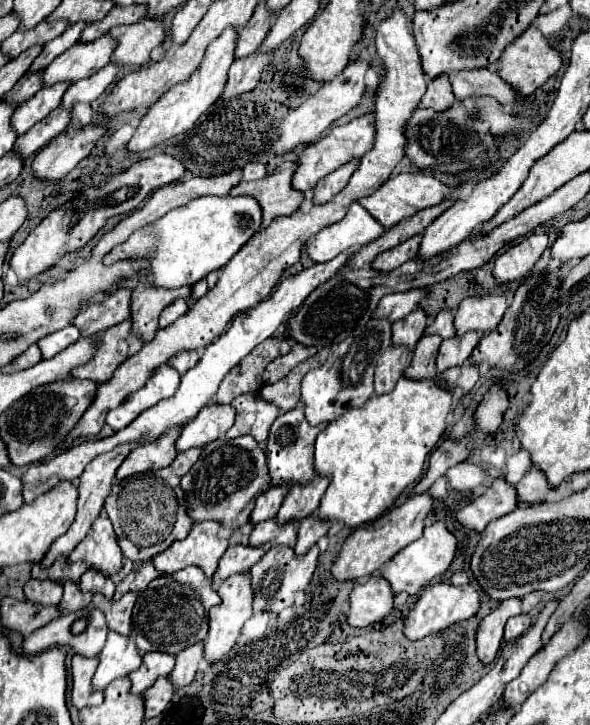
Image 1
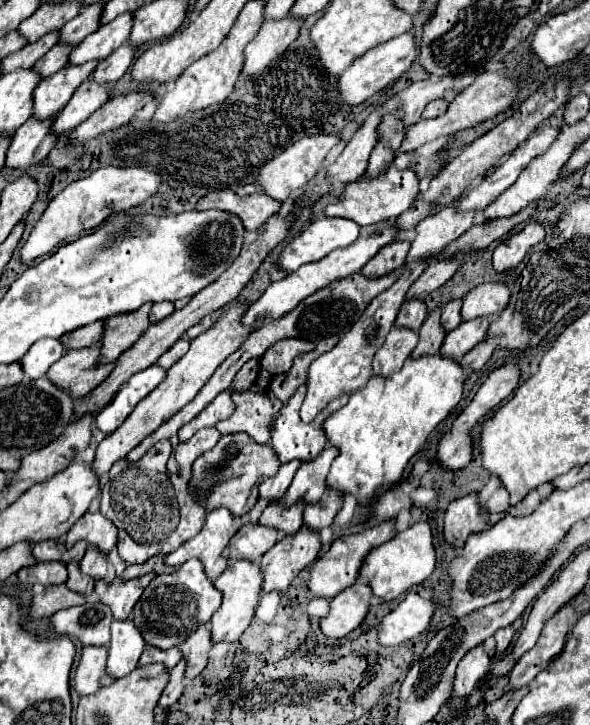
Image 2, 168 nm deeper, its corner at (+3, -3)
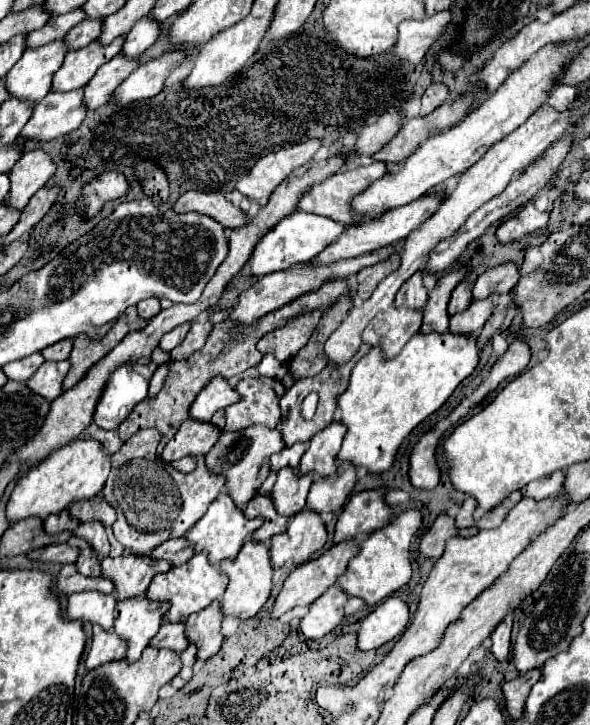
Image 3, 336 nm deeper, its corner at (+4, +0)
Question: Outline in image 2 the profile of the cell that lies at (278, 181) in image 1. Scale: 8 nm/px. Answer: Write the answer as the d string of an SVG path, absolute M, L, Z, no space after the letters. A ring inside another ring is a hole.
M219 191L199 199L195 209L221 209L227 213L235 213L243 221L243 227L247 231L257 231L273 213L281 209L281 203L267 197L263 191L257 191L249 197L237 197L233 191Z

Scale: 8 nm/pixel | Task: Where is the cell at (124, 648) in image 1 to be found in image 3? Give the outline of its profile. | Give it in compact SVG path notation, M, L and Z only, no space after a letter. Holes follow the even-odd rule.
M132 598L116 604L114 632L128 644L126 660L136 662L142 650L154 638L162 624L162 614L168 606L158 606L146 598Z

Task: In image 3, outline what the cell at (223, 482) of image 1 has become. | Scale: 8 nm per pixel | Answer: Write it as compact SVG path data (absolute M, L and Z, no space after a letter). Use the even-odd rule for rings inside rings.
M250 426L246 430L238 430L238 432L226 432L222 430L218 442L214 444L214 448L210 448L210 452L206 454L206 468L210 470L210 474L220 474L226 478L226 490L228 496L234 500L234 504L238 508L246 506L256 490L262 486L262 472L266 470L268 474L268 464L270 464L270 456L280 452L284 448L282 436L278 434L278 430L266 430L264 426Z

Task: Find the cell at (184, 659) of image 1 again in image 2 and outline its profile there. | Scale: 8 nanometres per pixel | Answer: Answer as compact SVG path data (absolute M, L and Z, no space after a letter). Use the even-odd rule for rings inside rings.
M199 625L199 629L191 633L191 637L183 641L183 645L179 645L183 657L187 659L187 679L197 677L205 669L211 647L213 647L213 641L207 625Z

